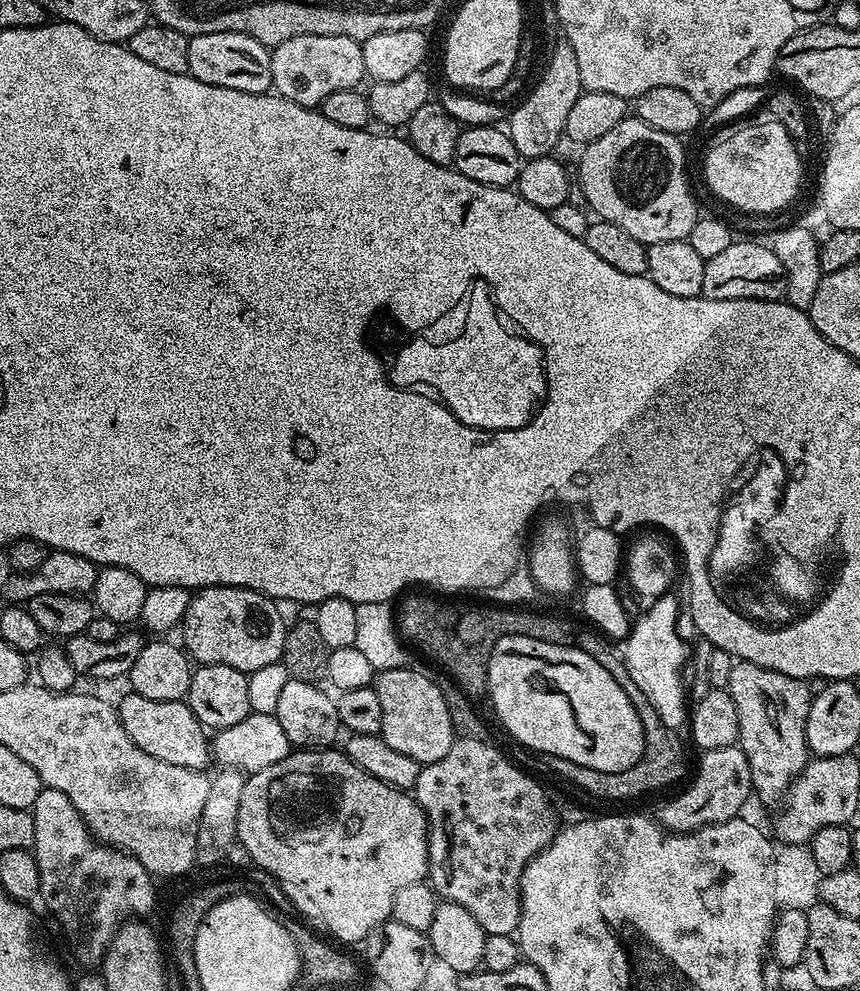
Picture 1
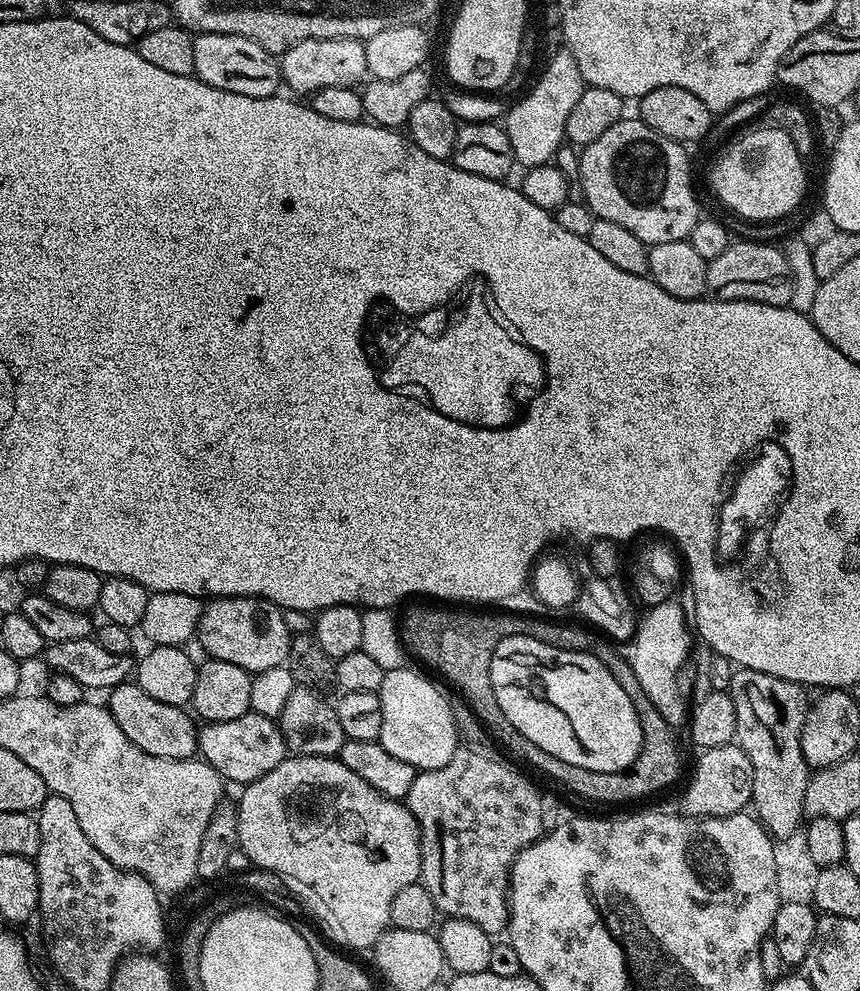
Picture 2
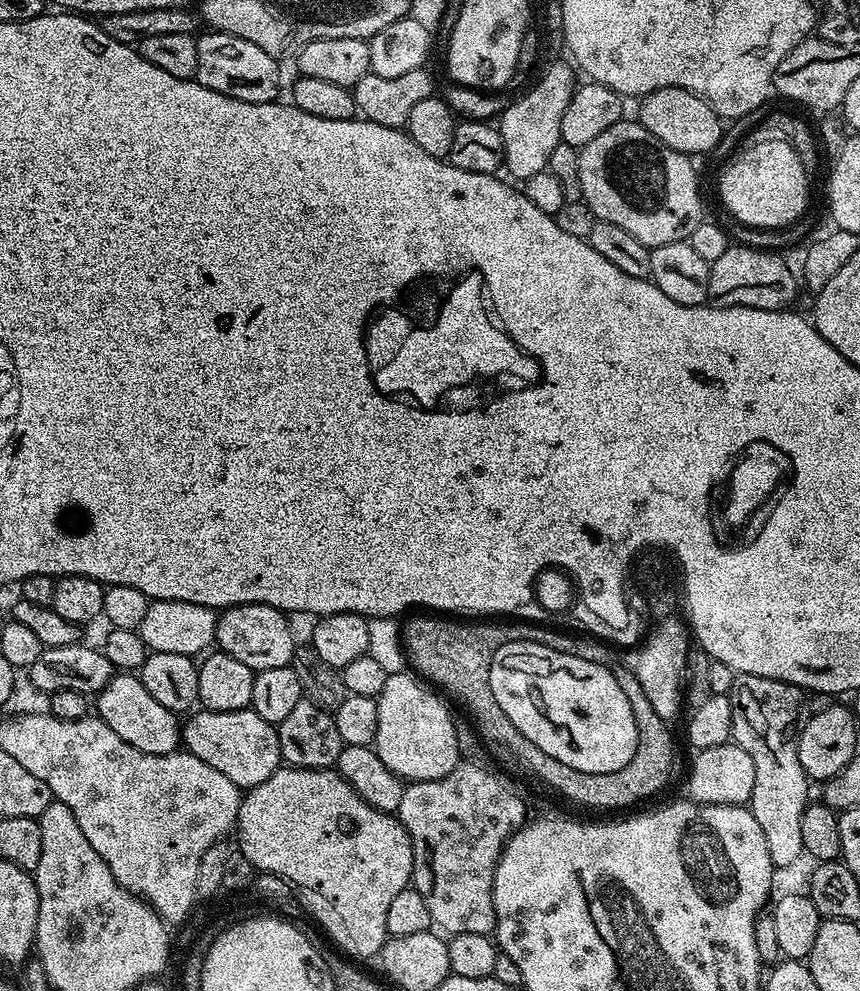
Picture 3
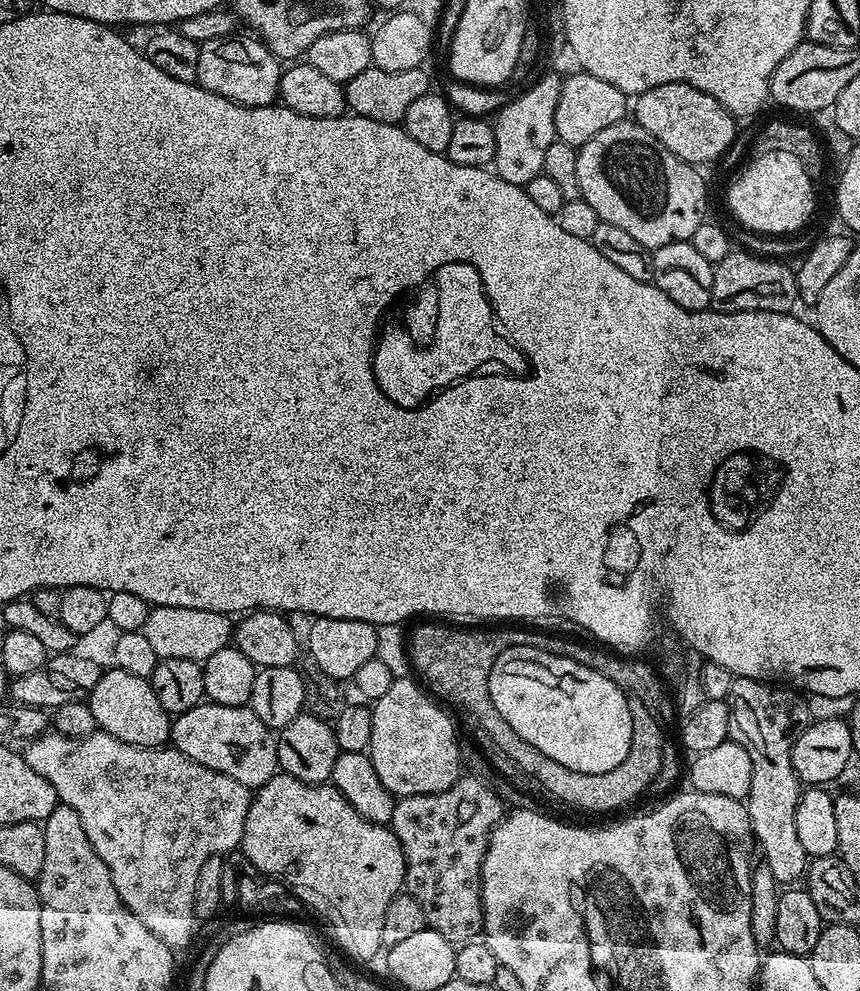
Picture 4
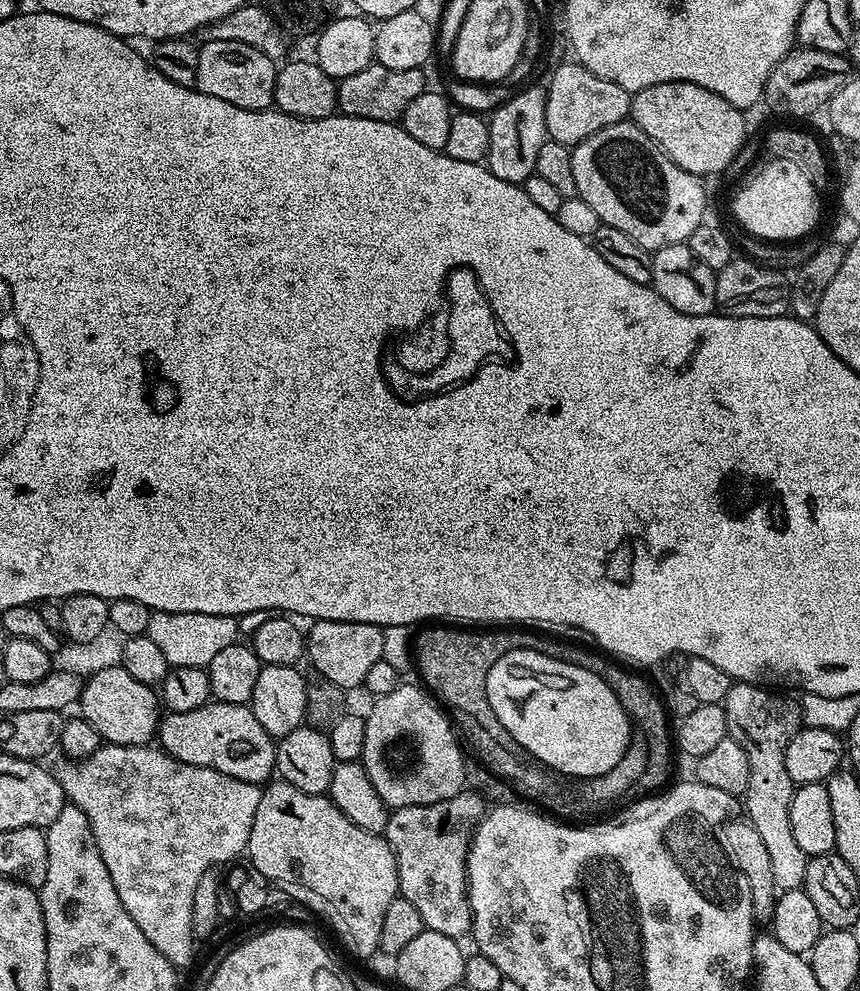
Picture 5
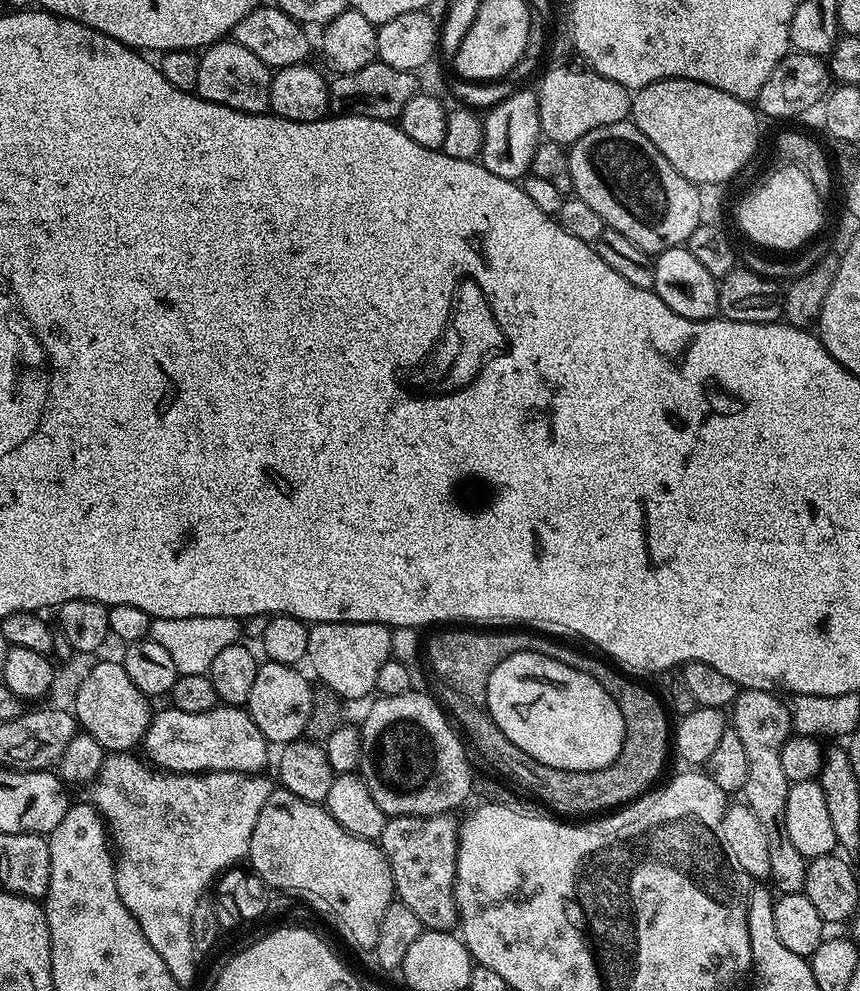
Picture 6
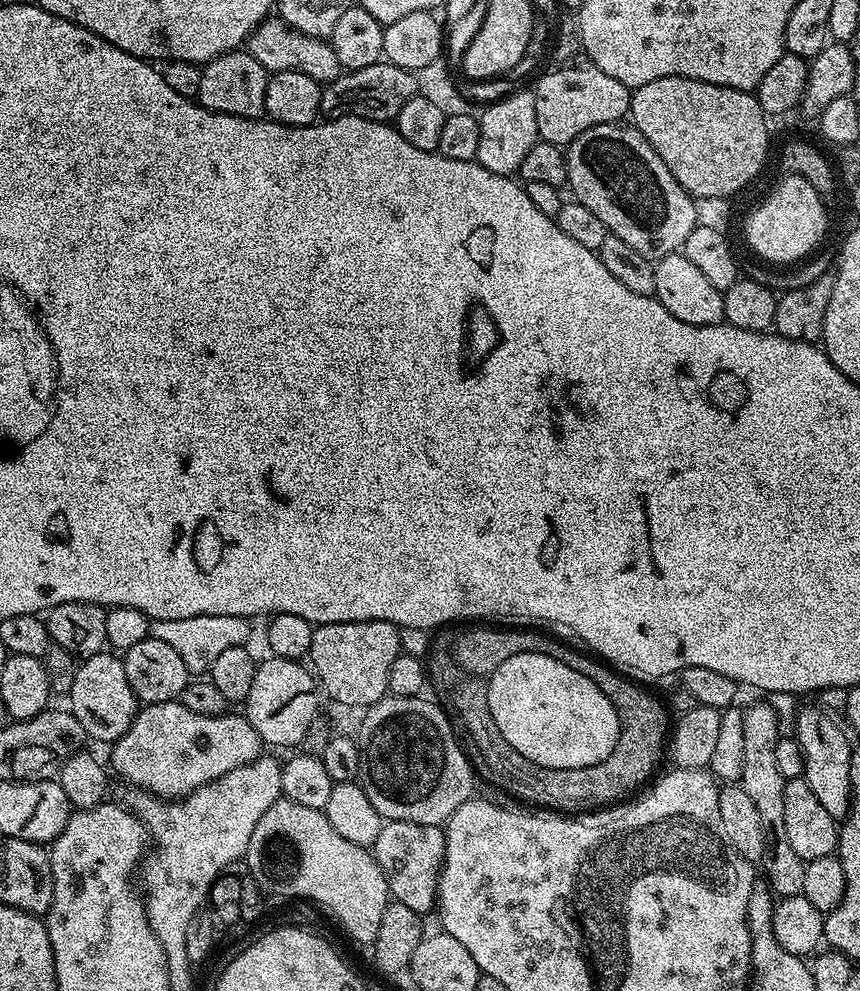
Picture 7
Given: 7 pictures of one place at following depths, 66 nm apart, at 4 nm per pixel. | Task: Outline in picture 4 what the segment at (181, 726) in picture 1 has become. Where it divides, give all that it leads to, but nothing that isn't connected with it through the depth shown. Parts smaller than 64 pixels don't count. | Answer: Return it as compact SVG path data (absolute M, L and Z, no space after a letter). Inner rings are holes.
M115 666L101 671L98 682L86 696L88 709L94 714L99 731L110 734L122 742L130 742L139 748L163 748L172 735L170 714L158 702L151 683L138 674L126 674Z

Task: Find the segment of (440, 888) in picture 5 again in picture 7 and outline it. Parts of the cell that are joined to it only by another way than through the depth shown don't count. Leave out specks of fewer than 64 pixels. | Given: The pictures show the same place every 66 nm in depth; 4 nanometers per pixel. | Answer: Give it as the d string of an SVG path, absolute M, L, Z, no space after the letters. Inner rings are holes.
M389 820L378 830L378 838L370 849L388 883L388 895L402 906L410 906L422 918L437 907L436 888L440 885L440 870L444 867L446 838L439 824L419 824Z

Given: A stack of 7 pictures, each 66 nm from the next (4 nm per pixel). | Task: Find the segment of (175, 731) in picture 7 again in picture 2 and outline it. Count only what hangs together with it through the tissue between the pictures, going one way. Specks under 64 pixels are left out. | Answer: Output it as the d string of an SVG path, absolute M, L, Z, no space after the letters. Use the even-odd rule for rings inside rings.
M249 710L242 718L230 722L205 723L199 729L196 746L199 759L205 760L225 781L233 780L237 786L253 784L262 774L270 774L286 755L279 723L271 716Z

